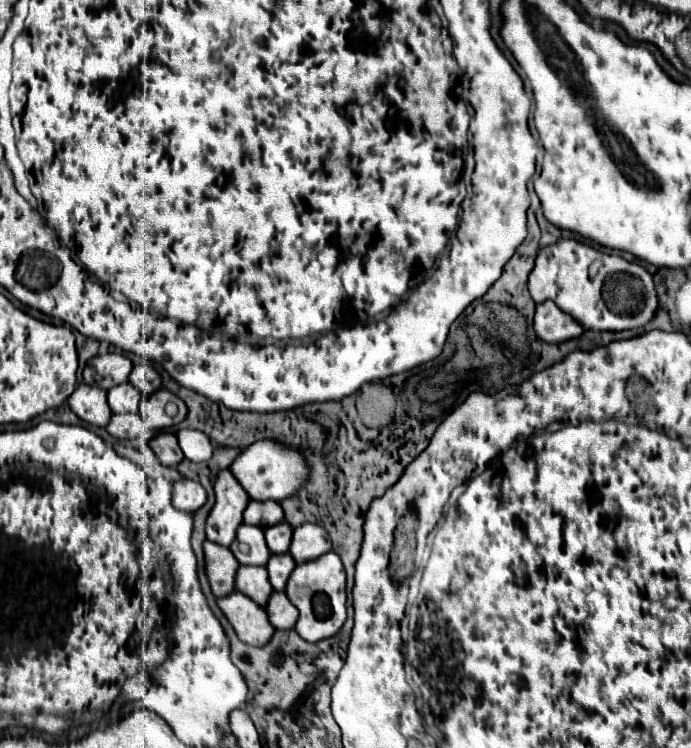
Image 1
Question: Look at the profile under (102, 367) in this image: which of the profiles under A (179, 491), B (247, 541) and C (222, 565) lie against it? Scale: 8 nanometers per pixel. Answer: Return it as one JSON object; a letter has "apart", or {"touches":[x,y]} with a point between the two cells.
{"A":"apart","B":"apart","C":"apart"}

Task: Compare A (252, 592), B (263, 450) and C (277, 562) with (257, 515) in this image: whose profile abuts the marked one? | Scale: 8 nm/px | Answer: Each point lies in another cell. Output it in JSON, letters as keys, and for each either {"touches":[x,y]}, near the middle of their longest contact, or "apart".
{"A":"apart","B":{"touches":[264,500]},"C":"apart"}

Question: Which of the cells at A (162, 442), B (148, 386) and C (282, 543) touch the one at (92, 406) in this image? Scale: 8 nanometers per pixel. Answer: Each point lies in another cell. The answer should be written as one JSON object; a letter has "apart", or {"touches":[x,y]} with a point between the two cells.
{"A":"apart","B":"apart","C":"apart"}

